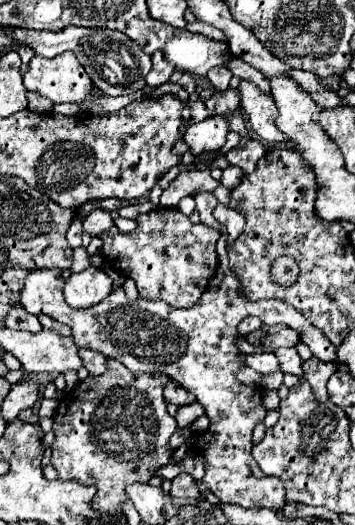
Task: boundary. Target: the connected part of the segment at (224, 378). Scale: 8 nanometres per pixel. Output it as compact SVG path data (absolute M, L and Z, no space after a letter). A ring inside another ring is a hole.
M36 269L30 271L24 279L24 287L20 289L20 305L32 313L32 315L48 315L64 325L68 325L72 329L72 339L78 347L84 349L92 349L98 351L106 357L118 359L126 369L140 373L152 373L152 371L164 371L170 379L178 381L184 389L192 391L198 399L198 403L202 403L202 407L206 409L206 415L210 419L210 425L204 433L198 435L196 441L196 451L204 455L204 465L206 465L206 473L204 473L204 483L208 485L208 489L222 501L222 503L234 503L240 507L268 507L268 509L280 509L286 499L284 499L284 485L280 483L280 479L276 477L268 477L260 471L260 467L256 465L254 457L252 457L252 429L264 421L266 417L266 409L262 405L262 399L254 399L256 387L248 387L236 381L236 371L242 367L240 363L240 355L238 355L238 347L236 347L236 339L238 339L238 323L248 317L248 315L256 315L264 325L272 327L272 325L288 325L294 331L300 333L300 341L304 345L310 347L312 355L322 359L322 361L332 361L334 355L334 345L322 335L320 329L316 329L308 319L304 319L302 313L298 313L290 303L280 301L280 299L268 299L268 301L248 301L248 299L240 299L240 295L236 295L236 275L232 275L232 271L228 271L228 275L222 279L222 285L218 289L210 289L206 291L200 301L196 303L196 307L188 307L188 309L174 309L168 307L164 301L146 301L146 299L136 299L130 301L124 295L124 289L116 289L110 293L108 299L104 299L104 303L98 303L96 307L90 307L88 311L76 311L72 307L68 307L64 303L64 295L62 295L62 285L64 285L64 275L70 275L68 269Z

